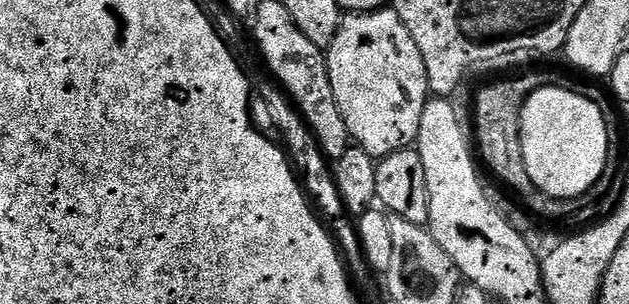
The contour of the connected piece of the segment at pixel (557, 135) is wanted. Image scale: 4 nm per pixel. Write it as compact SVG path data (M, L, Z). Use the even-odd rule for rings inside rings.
M551 83L531 94L523 105L521 147L525 167L529 167L529 179L533 179L541 191L561 201L582 198L598 185L612 152L607 121L598 103Z

